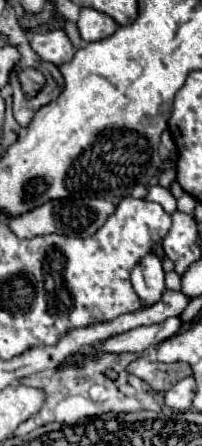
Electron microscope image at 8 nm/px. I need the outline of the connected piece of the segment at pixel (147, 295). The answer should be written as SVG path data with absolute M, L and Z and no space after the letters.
M153 252L147 254L131 272L131 284L145 306L159 302L161 294L165 292L165 272L161 268L161 258L157 258Z

